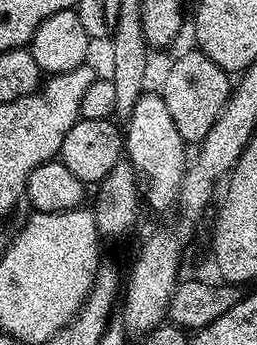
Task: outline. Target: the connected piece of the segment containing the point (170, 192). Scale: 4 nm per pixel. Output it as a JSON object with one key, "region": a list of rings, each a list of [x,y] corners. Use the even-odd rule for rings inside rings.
{"region":[[[142,92],[136,99],[136,107],[132,107],[132,115],[127,118],[124,127],[124,153],[144,178],[145,204],[147,201],[156,212],[166,213],[178,205],[178,193],[182,189],[188,164],[188,145],[176,131],[176,122],[172,120],[168,107],[164,107],[161,92],[150,92]]]}

